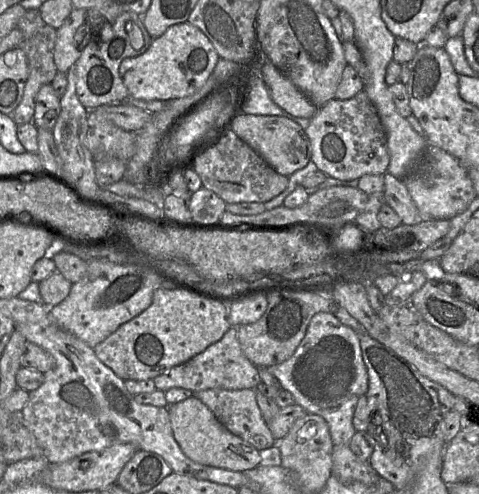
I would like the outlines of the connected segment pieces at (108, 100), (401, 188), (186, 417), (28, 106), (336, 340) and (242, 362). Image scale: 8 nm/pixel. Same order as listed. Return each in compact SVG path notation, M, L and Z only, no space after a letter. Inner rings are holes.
M89 9L86 12L86 27L88 42L74 65L77 76L77 97L88 111L103 105L124 103L129 97L129 93L120 77L119 66L125 58L142 55L153 41L153 37L143 23L143 16L134 12L123 12L113 23L110 23L99 11ZM128 21L132 21L142 31L144 45L141 49L134 49L130 44L125 28Z
M384 173L384 201L401 218L402 224L414 225L423 221L402 179Z
M195 396L168 405L167 408L173 436L189 459L205 466L240 472L254 469L260 465L260 451L228 431L217 420L213 412Z
M39 9L27 10L20 18L17 28L22 33L22 39L18 47L25 52L29 66L29 77L25 85L22 100L10 114L14 122L19 126L32 122L35 111L36 95L39 89L45 84L50 84L58 71L54 62L57 29L48 25L42 19Z
M318 312L311 318L305 336L293 355L267 369L279 380L282 388L293 395L296 404L302 406L307 413L320 415L326 420L334 446L349 444L357 432L353 426L356 405L359 398L368 390L368 373L363 361L359 336L352 328L344 325L332 312Z
M230 327L220 340L208 346L203 352L154 378L155 389L164 392L173 387L185 388L193 393L213 388L255 389L260 382L259 368L244 355L241 349L237 327Z

